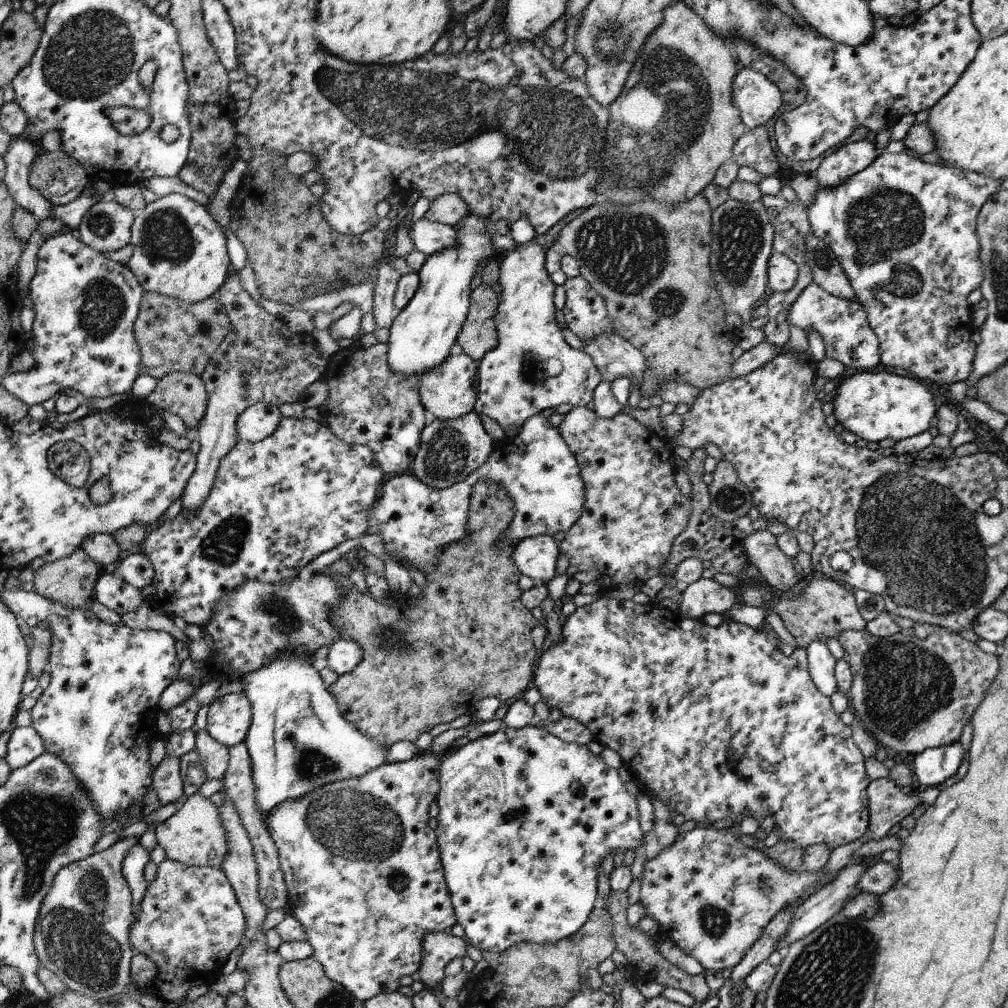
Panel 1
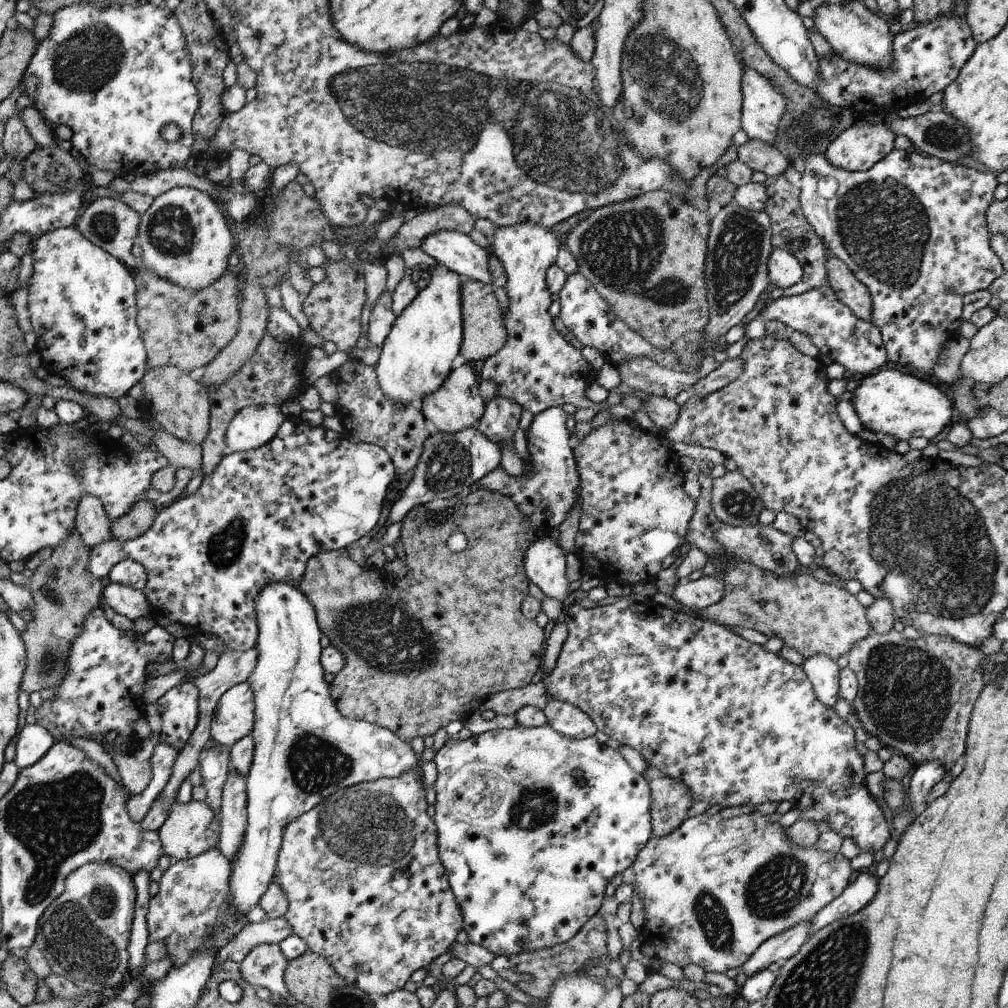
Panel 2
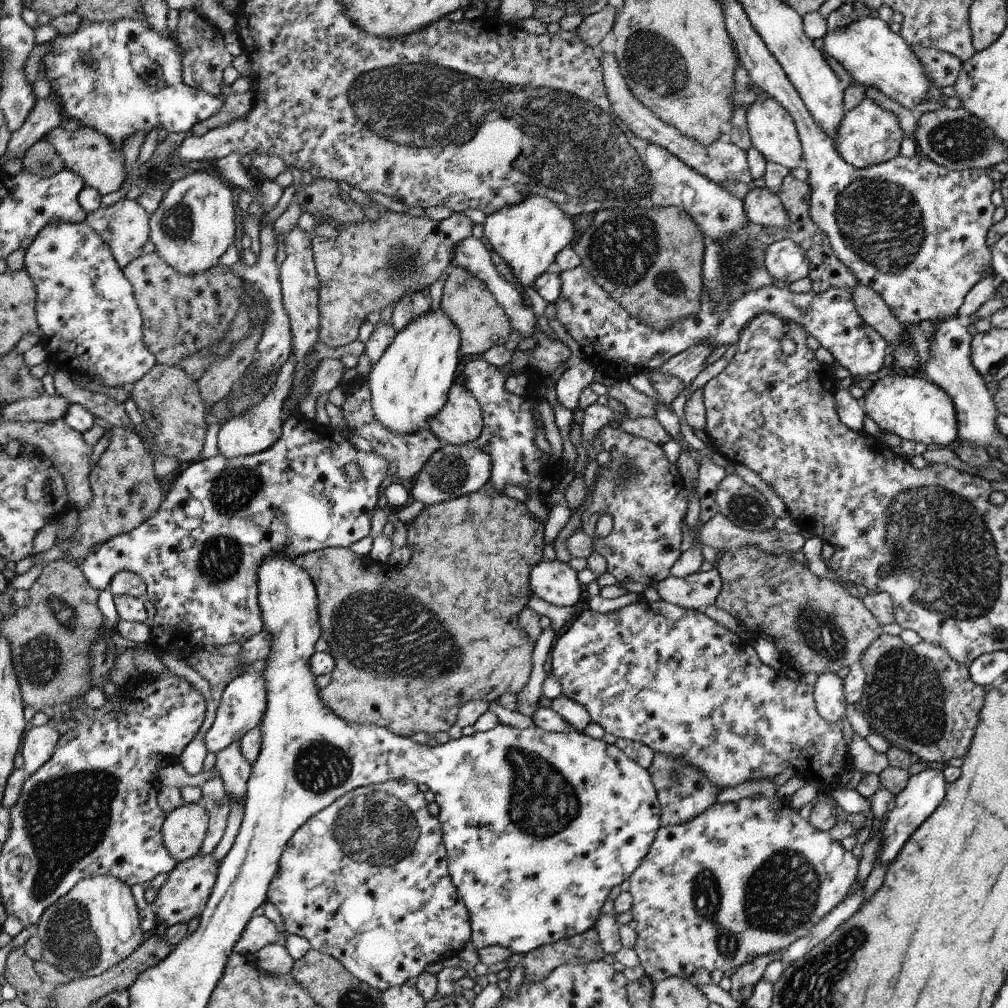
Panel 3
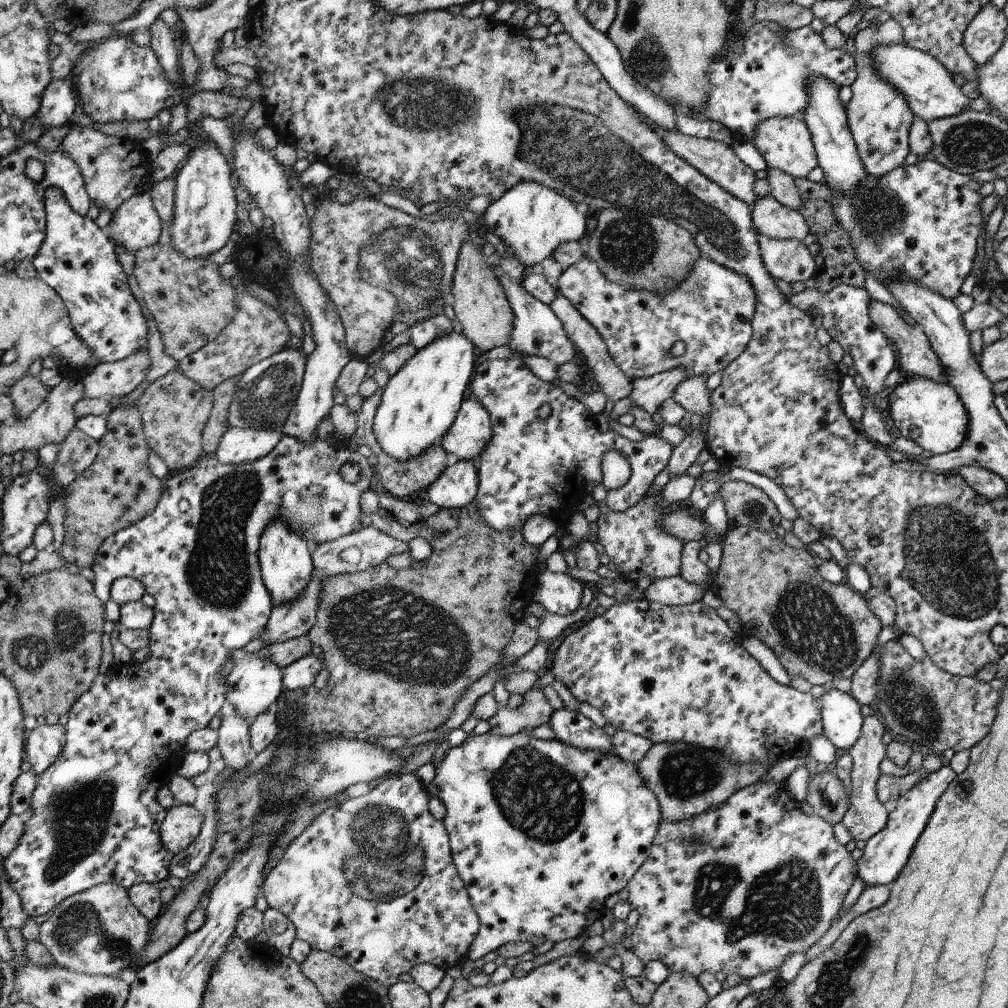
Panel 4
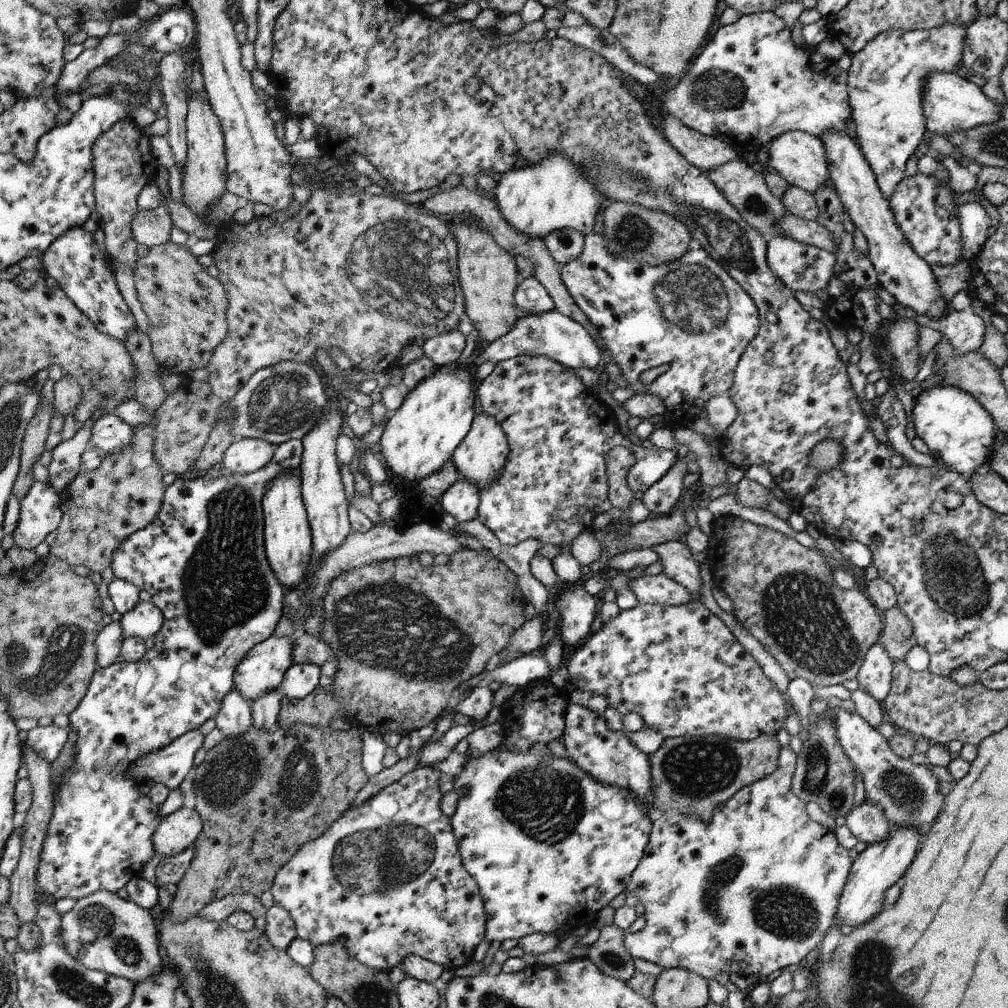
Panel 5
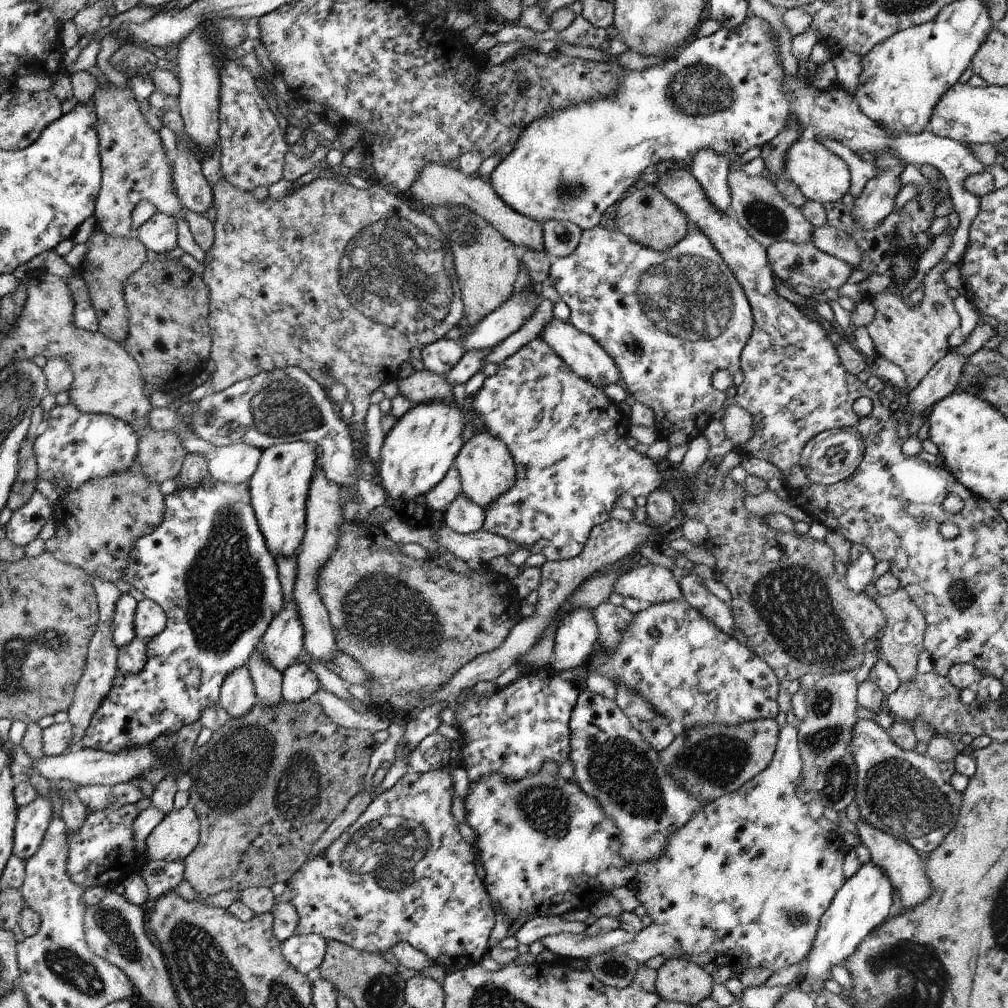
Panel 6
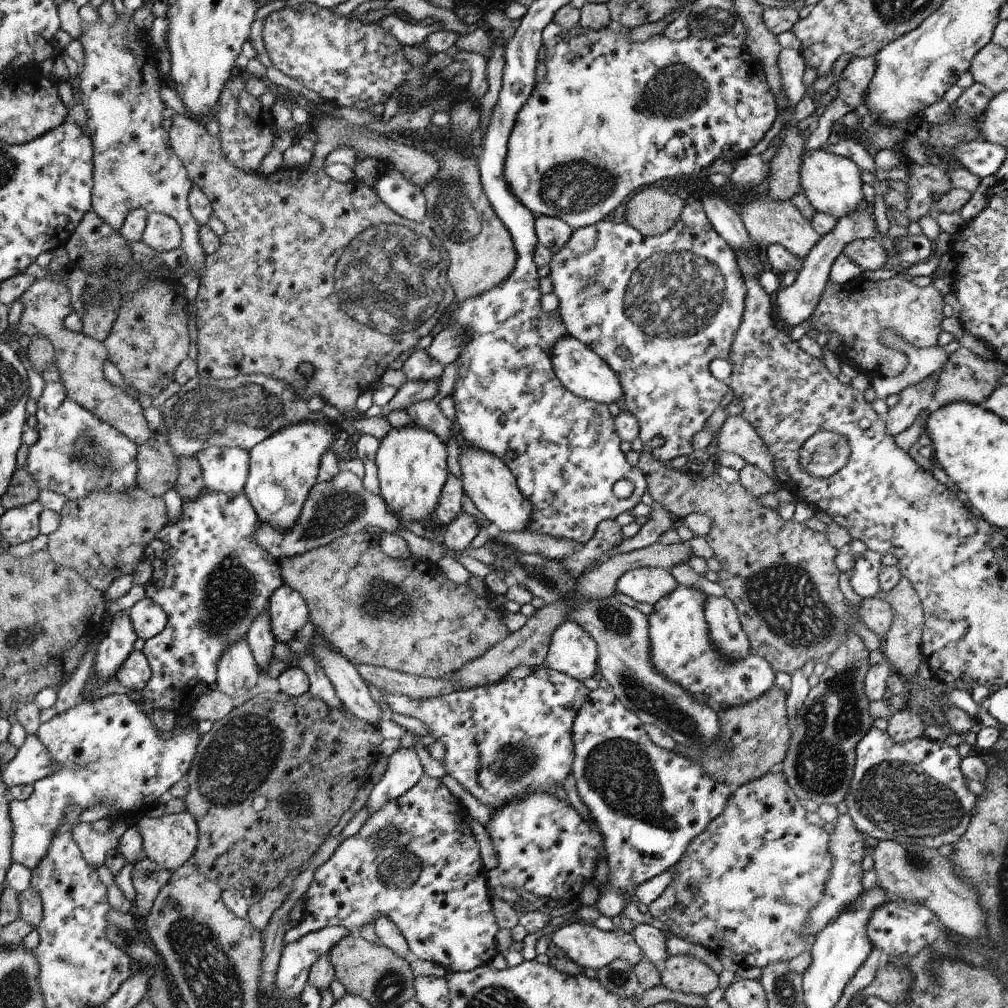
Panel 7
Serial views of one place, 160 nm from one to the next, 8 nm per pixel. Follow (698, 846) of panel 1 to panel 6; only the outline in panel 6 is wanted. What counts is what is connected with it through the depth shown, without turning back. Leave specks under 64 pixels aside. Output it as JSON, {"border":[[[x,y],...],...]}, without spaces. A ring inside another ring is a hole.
{"border":[[[788,723],[784,724],[779,730],[778,748],[775,750],[774,760],[768,765],[767,769],[764,769],[758,776],[751,778],[742,788],[725,794],[715,801],[706,803],[699,812],[696,811],[691,816],[691,820],[686,825],[676,829],[667,838],[666,850],[661,857],[639,864],[638,891],[635,893],[637,898],[641,900],[641,903],[646,906],[651,918],[654,919],[651,925],[643,928],[636,934],[618,928],[602,936],[586,936],[584,933],[577,935],[572,933],[546,935],[541,938],[545,948],[556,954],[561,959],[561,962],[566,961],[568,958],[585,958],[589,960],[591,956],[605,952],[625,954],[637,960],[639,964],[644,964],[656,956],[664,956],[666,959],[686,959],[703,967],[708,972],[717,970],[723,965],[730,966],[736,976],[746,968],[758,968],[760,966],[760,968],[770,968],[770,970],[778,971],[782,967],[788,967],[790,964],[796,964],[801,960],[805,960],[813,947],[822,915],[828,910],[832,899],[836,896],[846,879],[842,873],[842,865],[844,864],[844,857],[848,848],[838,834],[833,831],[826,831],[820,827],[820,824],[816,823],[815,819],[810,817],[808,803],[805,803],[797,795],[796,789],[803,777],[803,762],[801,761],[797,734],[796,728],[792,728]]]}

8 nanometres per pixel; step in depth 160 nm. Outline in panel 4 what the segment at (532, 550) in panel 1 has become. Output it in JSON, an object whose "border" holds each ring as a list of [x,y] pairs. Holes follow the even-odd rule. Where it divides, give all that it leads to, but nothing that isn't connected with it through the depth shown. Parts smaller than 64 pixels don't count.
{"border":[[[540,571],[535,586],[534,602],[542,604],[549,612],[566,615],[580,609],[580,599],[586,584],[574,579],[568,573],[555,573],[554,571]]]}

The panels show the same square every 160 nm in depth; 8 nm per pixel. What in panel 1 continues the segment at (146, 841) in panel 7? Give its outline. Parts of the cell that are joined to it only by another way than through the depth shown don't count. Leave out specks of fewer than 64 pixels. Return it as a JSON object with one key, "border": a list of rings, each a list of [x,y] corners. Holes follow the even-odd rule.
{"border":[[[200,793],[185,798],[182,806],[155,828],[157,844],[167,854],[168,859],[191,867],[219,867],[229,852],[228,830],[225,829],[218,805]]]}

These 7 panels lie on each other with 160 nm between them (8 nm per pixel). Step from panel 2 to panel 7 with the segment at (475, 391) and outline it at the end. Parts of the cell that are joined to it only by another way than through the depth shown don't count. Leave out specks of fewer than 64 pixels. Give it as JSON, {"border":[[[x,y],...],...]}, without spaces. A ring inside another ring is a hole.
{"border":[[[462,445],[458,464],[460,464],[464,492],[480,513],[484,514],[492,524],[496,524],[501,532],[530,530],[532,505],[520,492],[518,479],[505,460],[490,451]]]}

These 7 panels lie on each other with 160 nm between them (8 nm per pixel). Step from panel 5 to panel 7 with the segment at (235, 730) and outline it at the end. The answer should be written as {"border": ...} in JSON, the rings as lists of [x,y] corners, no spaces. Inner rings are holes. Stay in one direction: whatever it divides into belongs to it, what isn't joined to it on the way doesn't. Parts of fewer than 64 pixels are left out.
{"border":[[[247,639],[235,642],[219,660],[216,689],[228,696],[241,698],[250,692],[261,675],[254,652]]]}

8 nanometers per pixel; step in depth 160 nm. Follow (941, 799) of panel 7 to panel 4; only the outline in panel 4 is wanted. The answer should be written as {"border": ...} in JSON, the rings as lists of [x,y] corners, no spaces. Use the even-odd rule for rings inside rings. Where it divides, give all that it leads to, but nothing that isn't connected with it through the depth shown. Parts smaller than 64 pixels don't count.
{"border":[[[824,685],[826,692],[819,699],[823,734],[836,748],[849,748],[858,740],[863,725],[859,702],[849,692]]]}

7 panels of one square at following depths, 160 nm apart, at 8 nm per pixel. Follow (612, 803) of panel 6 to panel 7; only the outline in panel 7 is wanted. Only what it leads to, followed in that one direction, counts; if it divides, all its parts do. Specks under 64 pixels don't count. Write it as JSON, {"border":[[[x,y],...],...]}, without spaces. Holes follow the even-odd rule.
{"border":[[[600,687],[591,690],[585,703],[580,706],[579,714],[575,718],[572,738],[575,741],[575,760],[572,765],[572,774],[574,775],[574,780],[576,780],[578,794],[582,802],[588,807],[588,810],[590,810],[592,820],[599,826],[604,837],[605,851],[607,852],[605,858],[607,859],[609,868],[609,882],[604,889],[600,890],[600,896],[596,904],[601,914],[616,921],[621,916],[626,901],[629,901],[630,898],[634,896],[636,887],[650,880],[653,876],[666,872],[673,867],[683,857],[683,854],[686,852],[695,836],[702,833],[710,822],[726,809],[727,800],[731,797],[731,794],[734,793],[734,788],[716,782],[712,776],[707,775],[703,771],[703,767],[692,762],[691,759],[687,759],[684,755],[678,754],[676,750],[669,751],[664,747],[656,746],[656,743],[651,741],[651,737],[646,731],[646,726],[644,726],[639,715],[629,711],[610,688],[603,689]]]}

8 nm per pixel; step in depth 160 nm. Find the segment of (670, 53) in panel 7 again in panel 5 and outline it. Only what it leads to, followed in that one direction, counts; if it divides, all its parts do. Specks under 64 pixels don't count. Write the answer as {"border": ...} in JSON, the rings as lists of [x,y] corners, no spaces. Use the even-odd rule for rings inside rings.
{"border":[[[764,11],[759,13],[750,13],[742,15],[742,17],[731,25],[718,26],[716,34],[713,34],[712,42],[707,43],[707,48],[695,60],[695,64],[688,70],[686,77],[679,79],[678,84],[672,90],[665,91],[660,94],[661,101],[660,114],[675,116],[682,121],[686,127],[696,130],[696,132],[713,136],[724,141],[728,146],[734,149],[739,155],[746,153],[754,153],[762,146],[768,144],[773,138],[784,132],[801,130],[816,135],[818,138],[824,131],[840,131],[846,133],[846,123],[850,123],[851,109],[849,108],[849,96],[847,93],[847,76],[848,71],[840,69],[833,59],[817,53],[812,45],[799,47],[791,37],[791,29],[784,23],[784,20],[772,11]],[[551,153],[538,165],[504,173],[496,181],[494,199],[502,216],[516,232],[530,239],[544,239],[555,230],[572,229],[584,236],[594,230],[603,196],[565,155]]]}

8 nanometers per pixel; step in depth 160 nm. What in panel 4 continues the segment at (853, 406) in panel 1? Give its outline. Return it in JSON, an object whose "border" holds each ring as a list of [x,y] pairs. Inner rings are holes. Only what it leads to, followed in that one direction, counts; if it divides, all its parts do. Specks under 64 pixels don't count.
{"border":[[[914,377],[893,388],[889,394],[889,411],[902,437],[913,440],[924,453],[941,455],[956,450],[967,437],[968,413],[958,393],[948,383],[926,377]]]}

